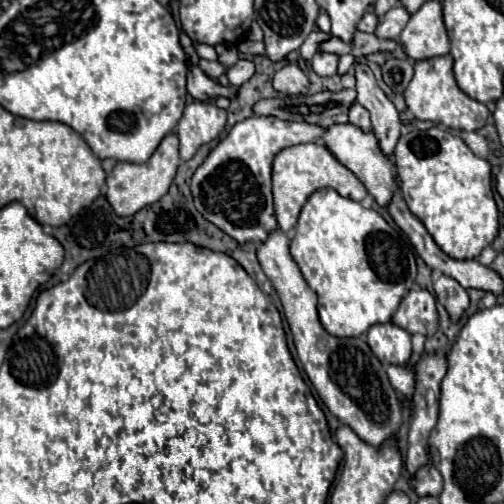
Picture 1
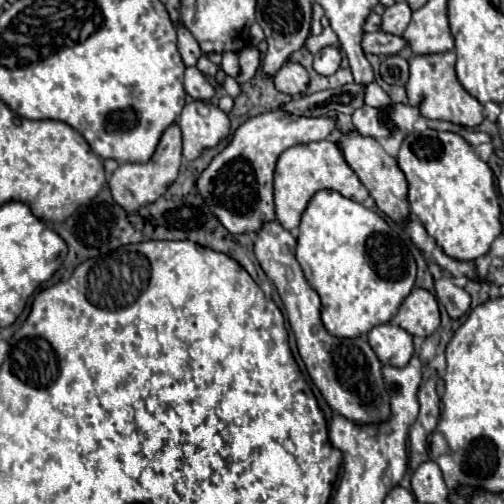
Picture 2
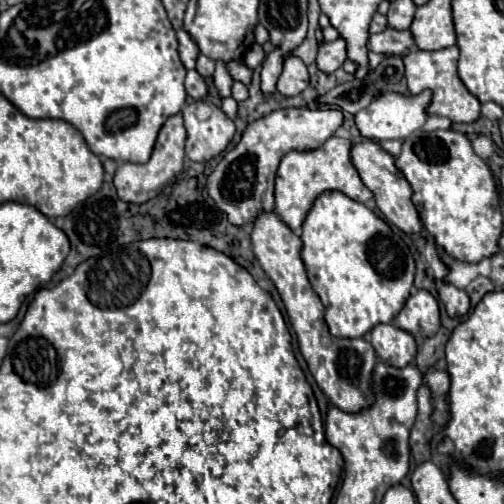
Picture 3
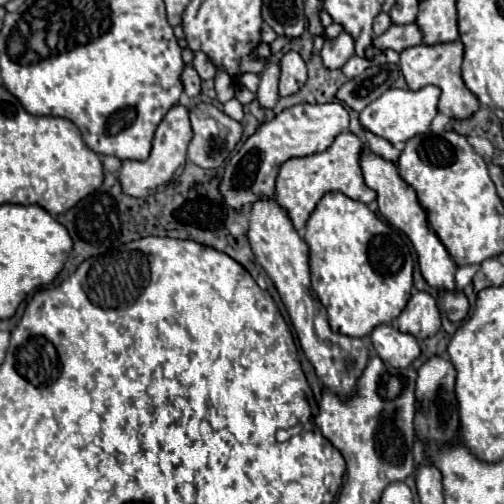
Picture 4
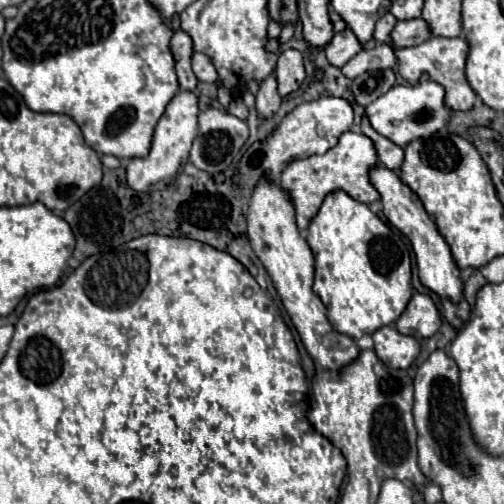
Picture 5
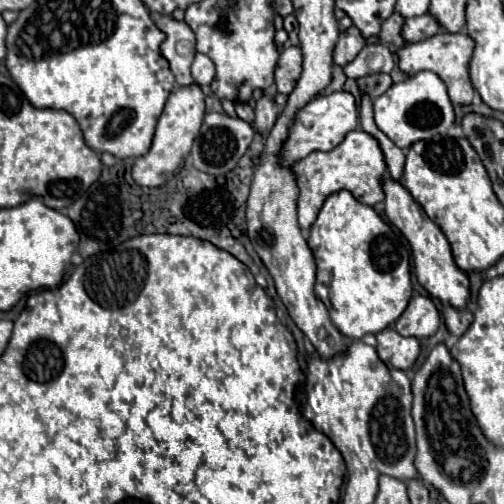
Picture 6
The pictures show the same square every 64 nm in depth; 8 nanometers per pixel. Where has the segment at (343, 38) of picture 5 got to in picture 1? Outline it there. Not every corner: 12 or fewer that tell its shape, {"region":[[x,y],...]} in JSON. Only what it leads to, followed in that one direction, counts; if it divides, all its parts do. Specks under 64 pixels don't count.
{"region":[[316,52],[312,70],[318,76],[334,76],[338,56]]}

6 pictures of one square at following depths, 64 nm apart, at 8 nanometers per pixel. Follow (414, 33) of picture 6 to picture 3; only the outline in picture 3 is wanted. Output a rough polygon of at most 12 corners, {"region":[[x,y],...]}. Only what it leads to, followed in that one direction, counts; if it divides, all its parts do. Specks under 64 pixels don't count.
{"region":[[410,30],[372,34],[368,50],[400,56],[416,46]]}

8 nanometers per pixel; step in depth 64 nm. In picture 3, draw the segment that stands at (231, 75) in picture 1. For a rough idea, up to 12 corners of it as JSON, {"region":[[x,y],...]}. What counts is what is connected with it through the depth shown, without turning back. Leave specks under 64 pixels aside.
{"region":[[260,44],[244,54],[244,64],[254,70],[266,58]]}

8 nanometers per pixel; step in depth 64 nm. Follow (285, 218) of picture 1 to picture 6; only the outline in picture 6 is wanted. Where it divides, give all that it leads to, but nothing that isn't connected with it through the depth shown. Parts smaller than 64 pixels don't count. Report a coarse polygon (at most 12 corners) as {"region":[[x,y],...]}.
{"region":[[352,130],[330,152],[292,166],[298,220],[310,230],[340,190],[384,200],[386,160],[374,136]]}

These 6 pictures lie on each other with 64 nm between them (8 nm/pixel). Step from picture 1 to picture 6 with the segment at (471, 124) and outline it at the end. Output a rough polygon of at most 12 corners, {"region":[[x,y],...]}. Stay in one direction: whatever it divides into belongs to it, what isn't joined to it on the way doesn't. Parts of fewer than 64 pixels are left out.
{"region":[[464,32],[390,48],[406,74],[432,70],[454,104],[470,104],[468,62],[474,40]]}

